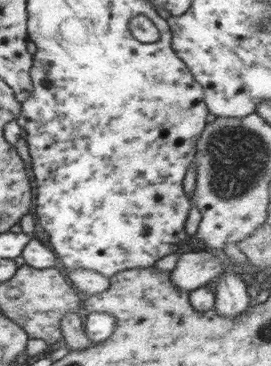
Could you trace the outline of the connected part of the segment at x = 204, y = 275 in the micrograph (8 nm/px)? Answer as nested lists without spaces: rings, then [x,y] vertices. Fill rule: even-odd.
[[[187,249],[181,253],[175,268],[170,271],[172,285],[187,292],[197,290],[215,280],[213,278],[223,274],[229,266],[232,265],[224,251]]]

